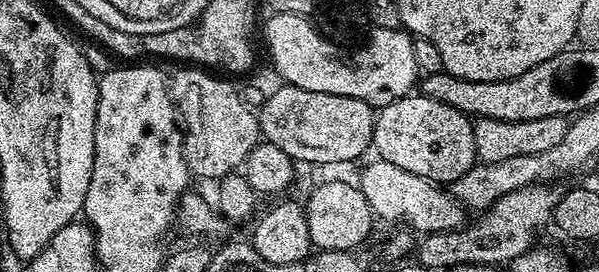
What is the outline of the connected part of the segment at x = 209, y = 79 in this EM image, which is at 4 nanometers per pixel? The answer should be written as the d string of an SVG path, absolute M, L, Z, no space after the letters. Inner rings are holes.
M196 66L181 68L184 69L176 77L171 77L170 91L172 103L186 129L183 133L184 157L193 177L205 176L216 182L221 176L233 175L250 150L261 143L260 121L257 113L243 102L236 84L227 84L216 77L219 75Z

